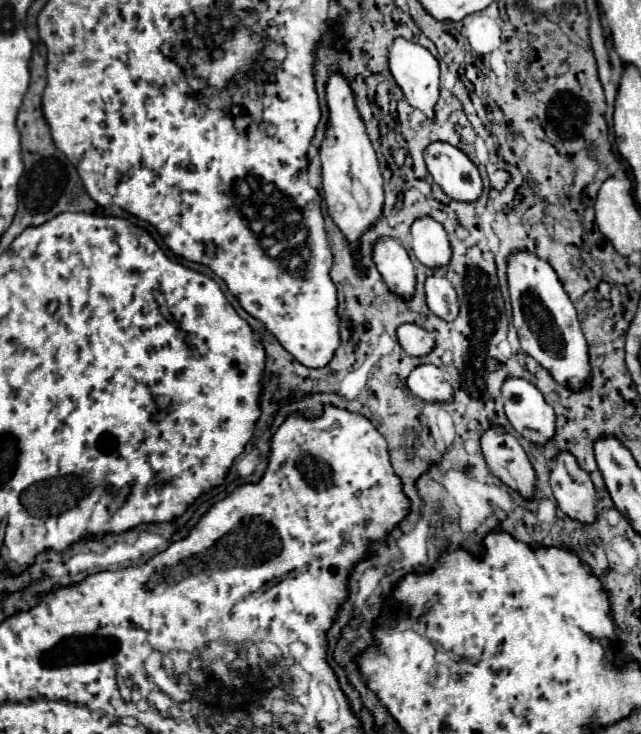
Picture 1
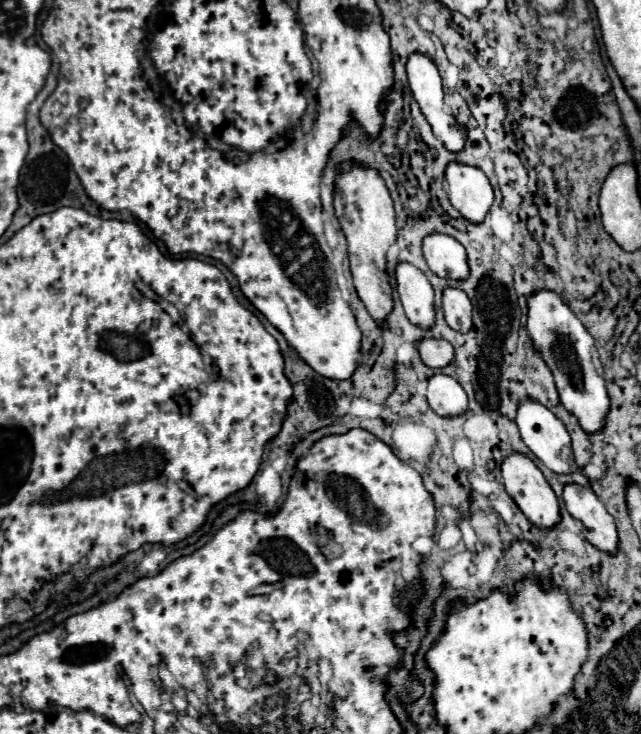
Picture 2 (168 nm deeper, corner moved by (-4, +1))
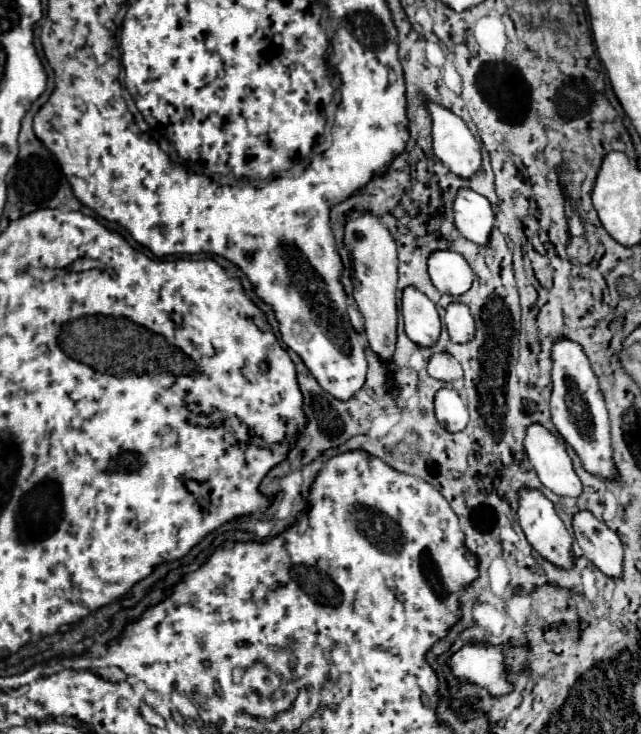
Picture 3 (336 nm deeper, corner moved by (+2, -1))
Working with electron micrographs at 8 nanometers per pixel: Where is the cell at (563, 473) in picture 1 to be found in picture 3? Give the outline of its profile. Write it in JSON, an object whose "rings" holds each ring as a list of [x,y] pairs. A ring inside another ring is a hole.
{"rings":[[[580,510],[574,520],[572,528],[576,540],[584,552],[584,556],[606,576],[620,576],[622,574],[622,542],[602,520],[594,518],[588,510]]]}

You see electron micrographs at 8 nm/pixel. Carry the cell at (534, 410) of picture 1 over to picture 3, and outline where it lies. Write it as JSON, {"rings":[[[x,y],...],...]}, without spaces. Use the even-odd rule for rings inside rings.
{"rings":[[[534,422],[526,428],[524,450],[546,488],[564,498],[576,498],[582,492],[580,478],[572,468],[564,444],[542,424]]]}

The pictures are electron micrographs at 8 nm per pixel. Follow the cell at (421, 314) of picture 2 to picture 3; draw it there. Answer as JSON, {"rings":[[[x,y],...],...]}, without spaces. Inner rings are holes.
{"rings":[[[406,286],[402,292],[402,316],[406,334],[412,342],[418,346],[432,346],[438,340],[440,316],[436,306],[414,286]]]}

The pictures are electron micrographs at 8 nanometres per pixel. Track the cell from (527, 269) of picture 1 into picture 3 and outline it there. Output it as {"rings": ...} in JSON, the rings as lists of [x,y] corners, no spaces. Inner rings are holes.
{"rings":[[[556,338],[552,344],[552,422],[564,440],[576,450],[582,460],[584,470],[600,476],[614,478],[612,446],[610,446],[610,424],[604,394],[598,386],[598,378],[590,366],[588,356],[584,354],[578,342],[568,338]]]}

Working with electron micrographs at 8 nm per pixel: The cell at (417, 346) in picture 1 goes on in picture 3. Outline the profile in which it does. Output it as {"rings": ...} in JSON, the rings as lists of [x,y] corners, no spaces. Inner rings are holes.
{"rings":[[[440,352],[440,354],[430,356],[428,374],[442,382],[454,382],[462,378],[462,366],[454,358],[450,358],[450,354]]]}

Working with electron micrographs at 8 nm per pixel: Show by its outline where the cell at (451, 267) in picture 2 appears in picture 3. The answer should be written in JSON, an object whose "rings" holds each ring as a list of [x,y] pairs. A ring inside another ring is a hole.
{"rings":[[[434,250],[428,258],[428,274],[440,292],[452,296],[464,294],[474,278],[466,258],[452,250]]]}

